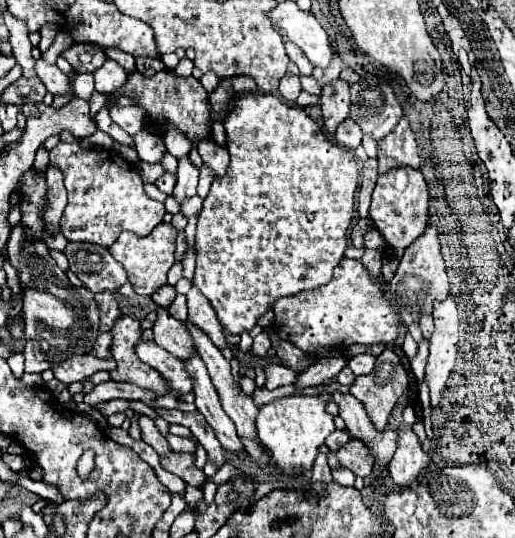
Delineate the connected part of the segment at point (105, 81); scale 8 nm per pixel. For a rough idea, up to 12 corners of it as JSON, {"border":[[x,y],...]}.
{"border":[[115,60],[93,72],[95,90],[111,94],[123,86],[127,72]]}

